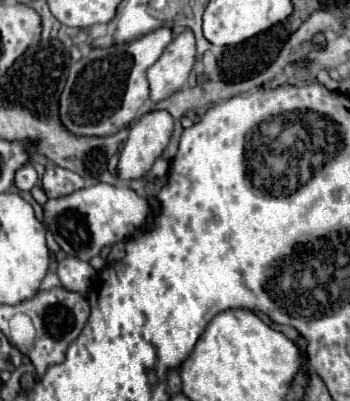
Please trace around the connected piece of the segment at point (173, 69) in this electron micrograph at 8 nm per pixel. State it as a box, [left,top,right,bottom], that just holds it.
[148,31,196,103]

